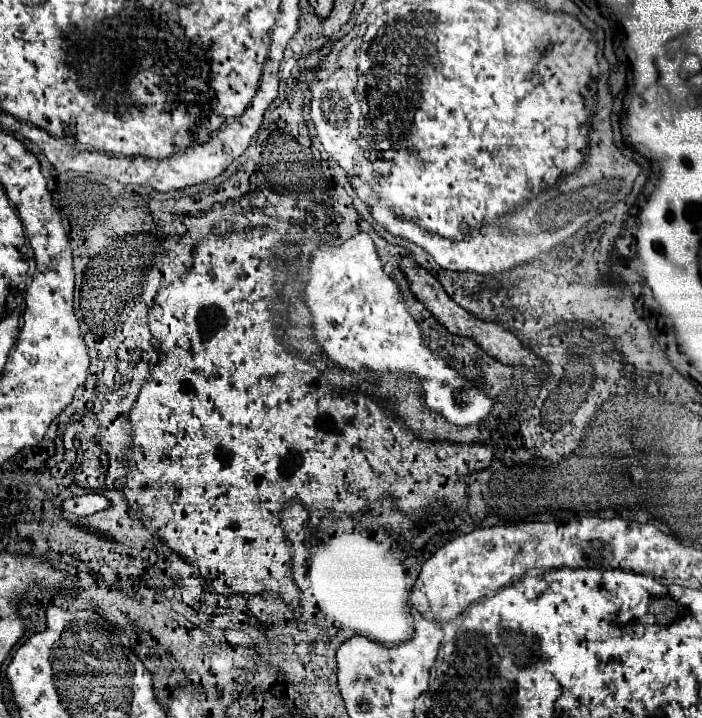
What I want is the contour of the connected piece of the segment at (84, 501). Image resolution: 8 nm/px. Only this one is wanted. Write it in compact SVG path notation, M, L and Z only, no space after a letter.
M84 494L84 496L76 496L76 498L66 500L62 504L62 508L76 514L76 516L92 516L96 512L110 508L110 500L100 494Z

